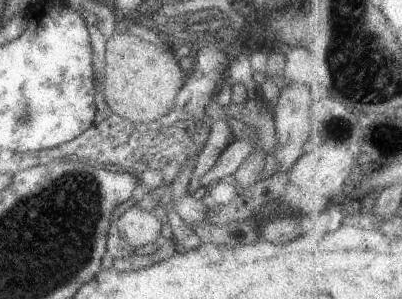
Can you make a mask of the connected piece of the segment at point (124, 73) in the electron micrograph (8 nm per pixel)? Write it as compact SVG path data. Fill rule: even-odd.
M121 32L106 38L104 63L105 82L101 90L105 104L110 113L134 123L153 122L166 115L174 105L186 74L171 51Z

